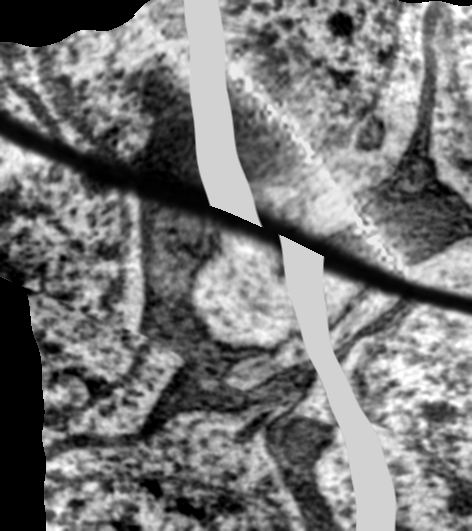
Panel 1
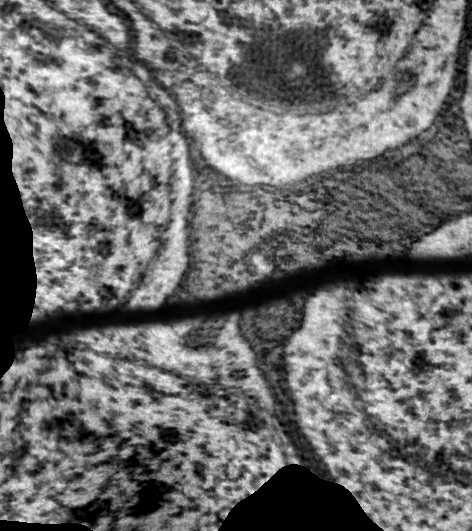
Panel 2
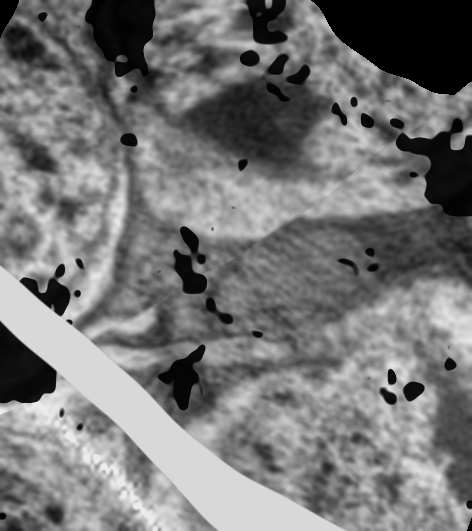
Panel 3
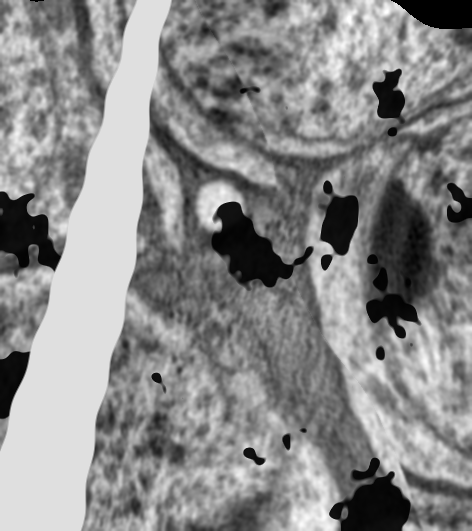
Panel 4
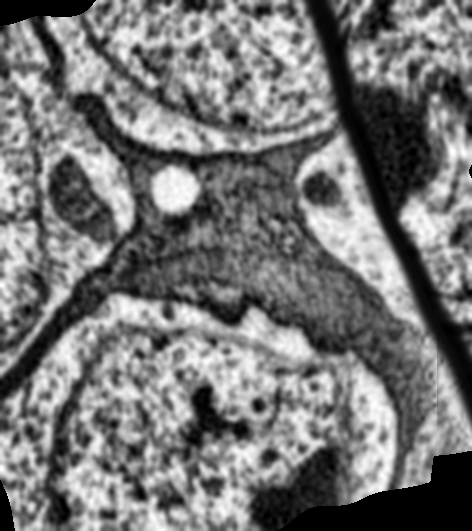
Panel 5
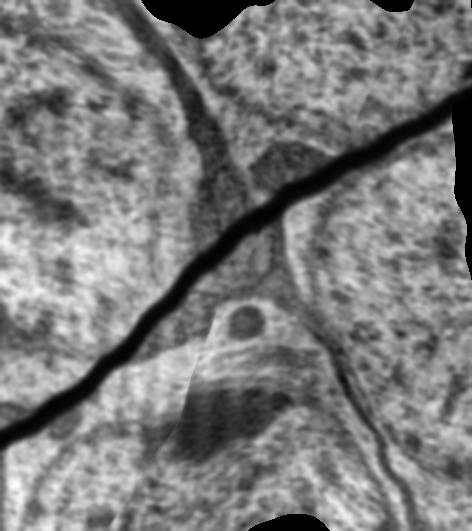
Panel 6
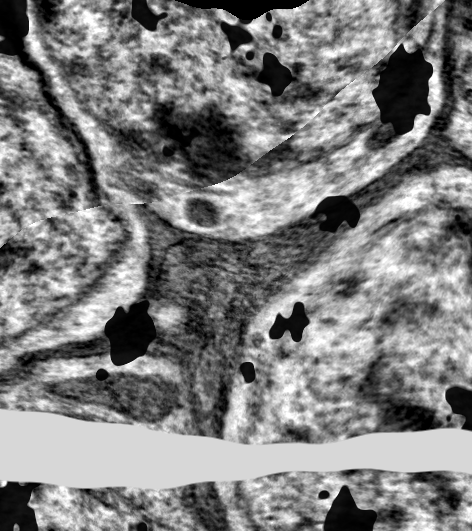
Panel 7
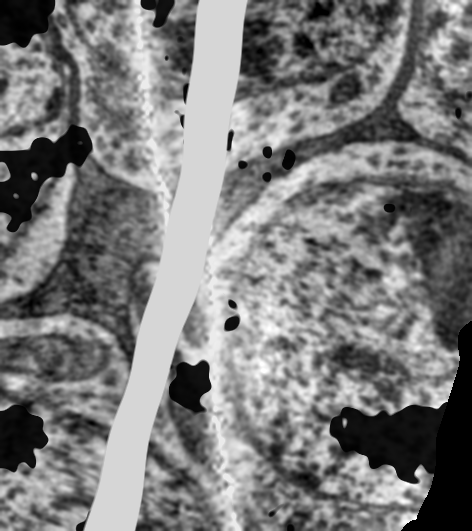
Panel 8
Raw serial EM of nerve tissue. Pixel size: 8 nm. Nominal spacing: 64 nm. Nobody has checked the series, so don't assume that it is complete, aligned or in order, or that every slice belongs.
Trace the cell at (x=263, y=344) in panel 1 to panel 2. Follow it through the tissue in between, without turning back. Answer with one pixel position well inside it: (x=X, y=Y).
(x=261, y=266)

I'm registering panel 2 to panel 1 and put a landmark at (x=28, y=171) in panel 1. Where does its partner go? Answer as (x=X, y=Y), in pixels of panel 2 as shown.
(x=76, y=113)

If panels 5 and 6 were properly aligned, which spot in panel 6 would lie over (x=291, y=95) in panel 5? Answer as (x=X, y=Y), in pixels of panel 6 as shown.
(x=352, y=306)

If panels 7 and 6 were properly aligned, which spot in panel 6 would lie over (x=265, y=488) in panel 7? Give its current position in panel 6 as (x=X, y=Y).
(x=145, y=149)

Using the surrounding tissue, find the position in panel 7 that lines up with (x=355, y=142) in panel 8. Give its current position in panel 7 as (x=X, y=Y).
(x=410, y=173)

